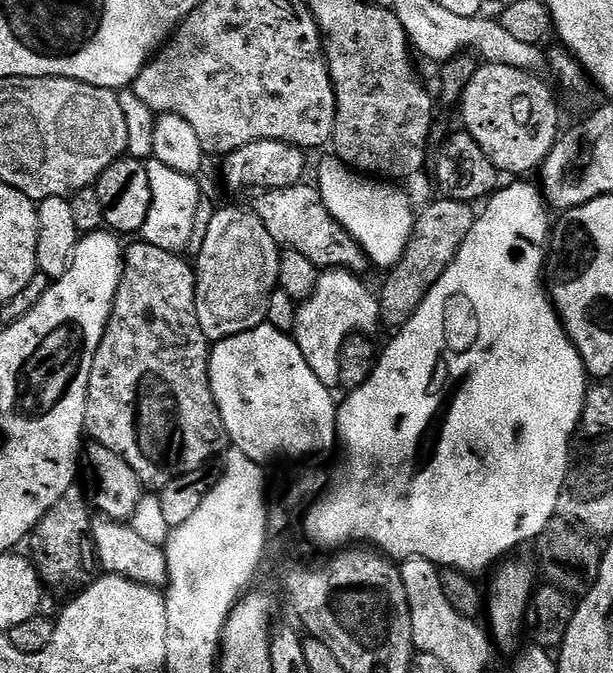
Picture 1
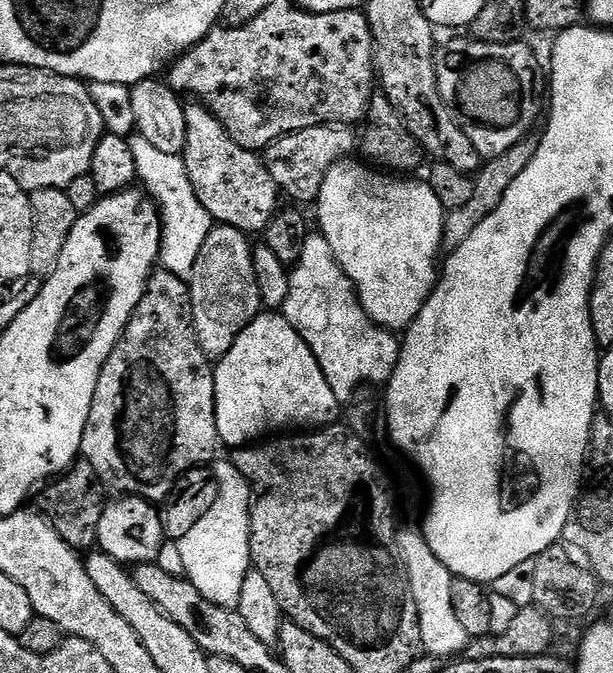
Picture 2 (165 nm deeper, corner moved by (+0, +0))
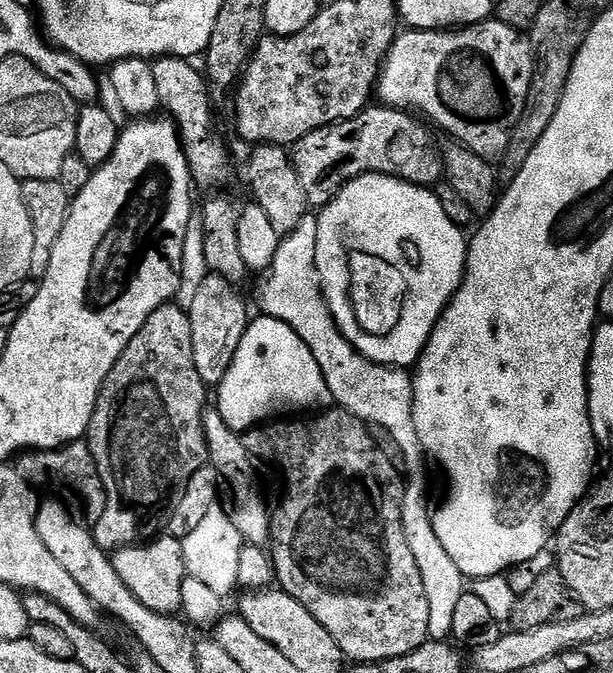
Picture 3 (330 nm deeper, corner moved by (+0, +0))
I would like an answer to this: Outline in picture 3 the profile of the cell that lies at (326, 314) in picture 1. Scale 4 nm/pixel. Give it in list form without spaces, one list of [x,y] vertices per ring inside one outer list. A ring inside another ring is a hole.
[[[312,214],[304,216],[296,229],[281,239],[272,264],[261,279],[265,280],[260,284],[259,311],[286,322],[286,326],[290,326],[290,330],[294,330],[294,334],[310,346],[310,354],[314,354],[318,361],[322,378],[326,378],[326,386],[330,386],[332,399],[339,407],[373,429],[386,432],[398,450],[402,450],[403,467],[406,469],[402,526],[406,542],[414,554],[414,562],[418,562],[422,586],[426,586],[426,602],[430,606],[428,635],[434,640],[447,641],[452,636],[451,626],[458,598],[466,591],[466,577],[458,570],[454,558],[446,554],[446,546],[438,542],[438,534],[432,525],[432,512],[428,508],[429,461],[414,430],[412,376],[405,369],[367,360],[338,330],[324,300],[324,291],[320,288],[320,275],[316,269],[317,240],[318,219]]]

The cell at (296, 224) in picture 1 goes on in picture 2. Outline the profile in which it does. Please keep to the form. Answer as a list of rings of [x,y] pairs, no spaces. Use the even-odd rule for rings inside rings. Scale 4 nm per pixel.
[[[185,103],[184,113],[186,146],[182,157],[198,200],[217,225],[228,224],[245,234],[263,233],[282,201],[280,188],[274,178],[270,178],[270,170],[266,170],[263,159],[253,149],[238,146],[238,142],[230,138],[226,126],[222,126],[203,104]]]

